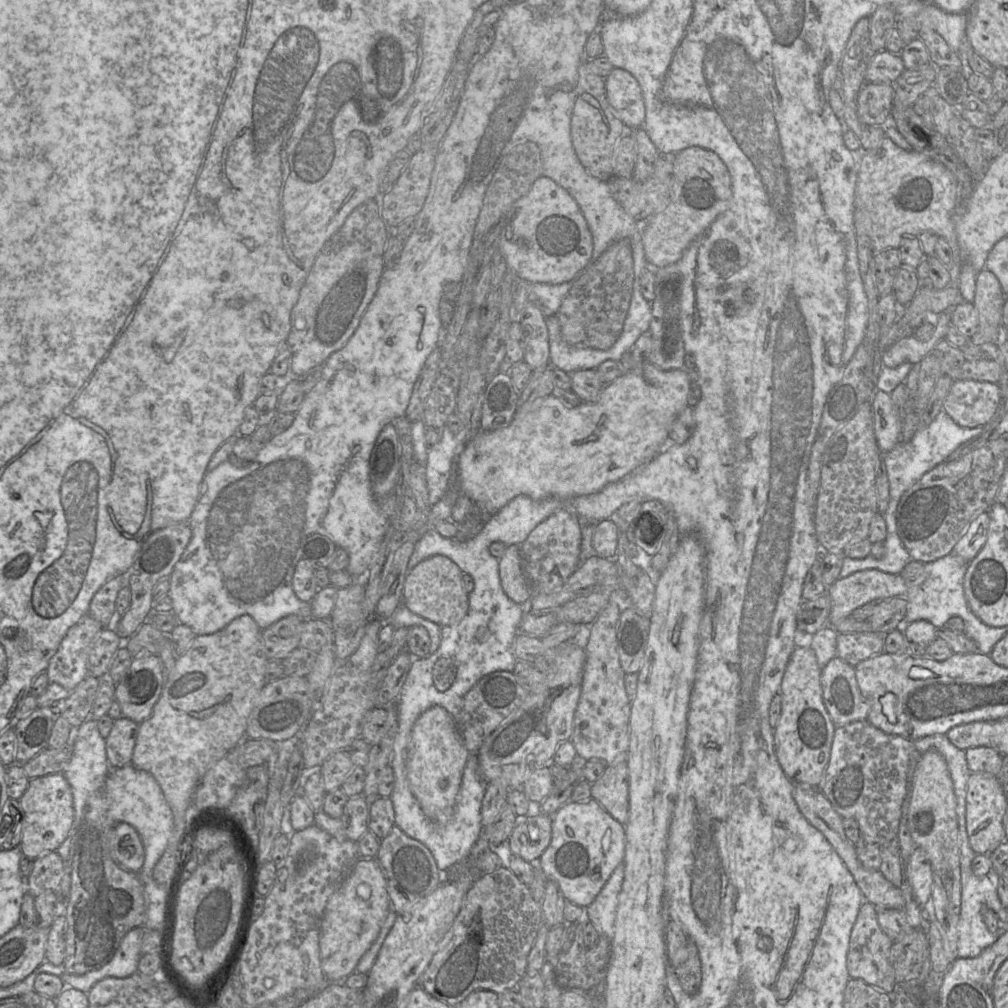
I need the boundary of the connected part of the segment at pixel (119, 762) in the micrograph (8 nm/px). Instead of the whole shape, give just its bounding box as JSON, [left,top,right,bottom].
[106,718,139,768]

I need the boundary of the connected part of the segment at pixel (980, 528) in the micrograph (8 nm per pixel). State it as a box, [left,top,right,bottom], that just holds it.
[953,513,989,562]

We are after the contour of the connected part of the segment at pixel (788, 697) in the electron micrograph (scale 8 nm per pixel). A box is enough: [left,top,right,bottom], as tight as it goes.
[774,647,836,788]

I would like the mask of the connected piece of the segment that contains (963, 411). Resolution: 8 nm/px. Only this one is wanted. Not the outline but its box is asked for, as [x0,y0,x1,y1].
[943,380,1002,428]

